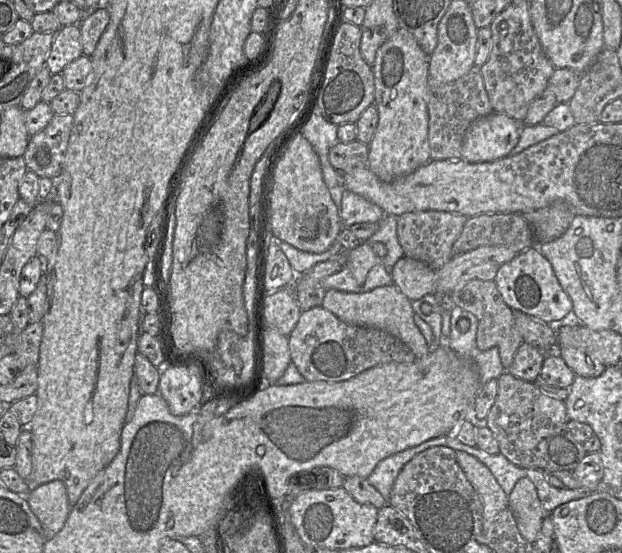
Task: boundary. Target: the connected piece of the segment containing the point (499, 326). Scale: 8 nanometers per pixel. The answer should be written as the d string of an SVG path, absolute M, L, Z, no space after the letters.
M473 279L460 289L452 291L450 296L455 305L477 317L476 343L478 349L485 351L492 347L497 347L504 371L506 371L513 363L515 353L523 343L523 337L517 329L513 309L503 300L494 280Z

